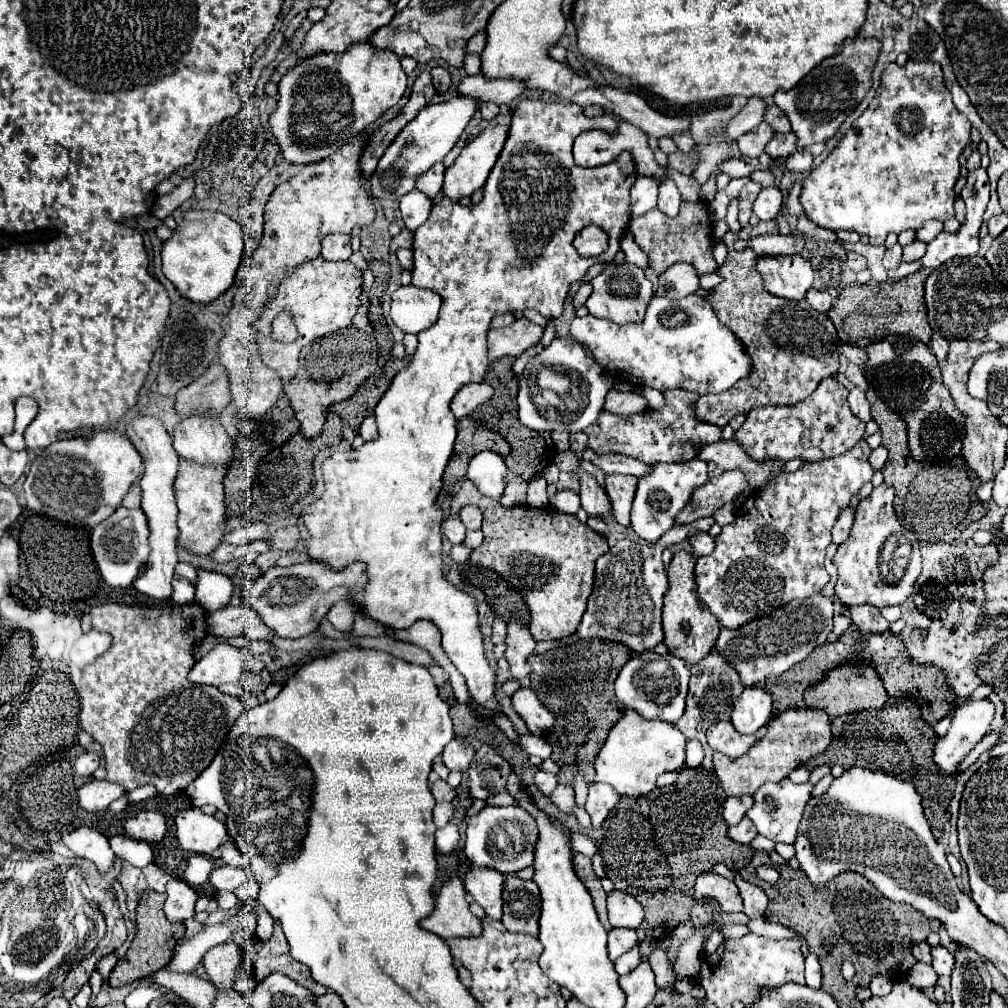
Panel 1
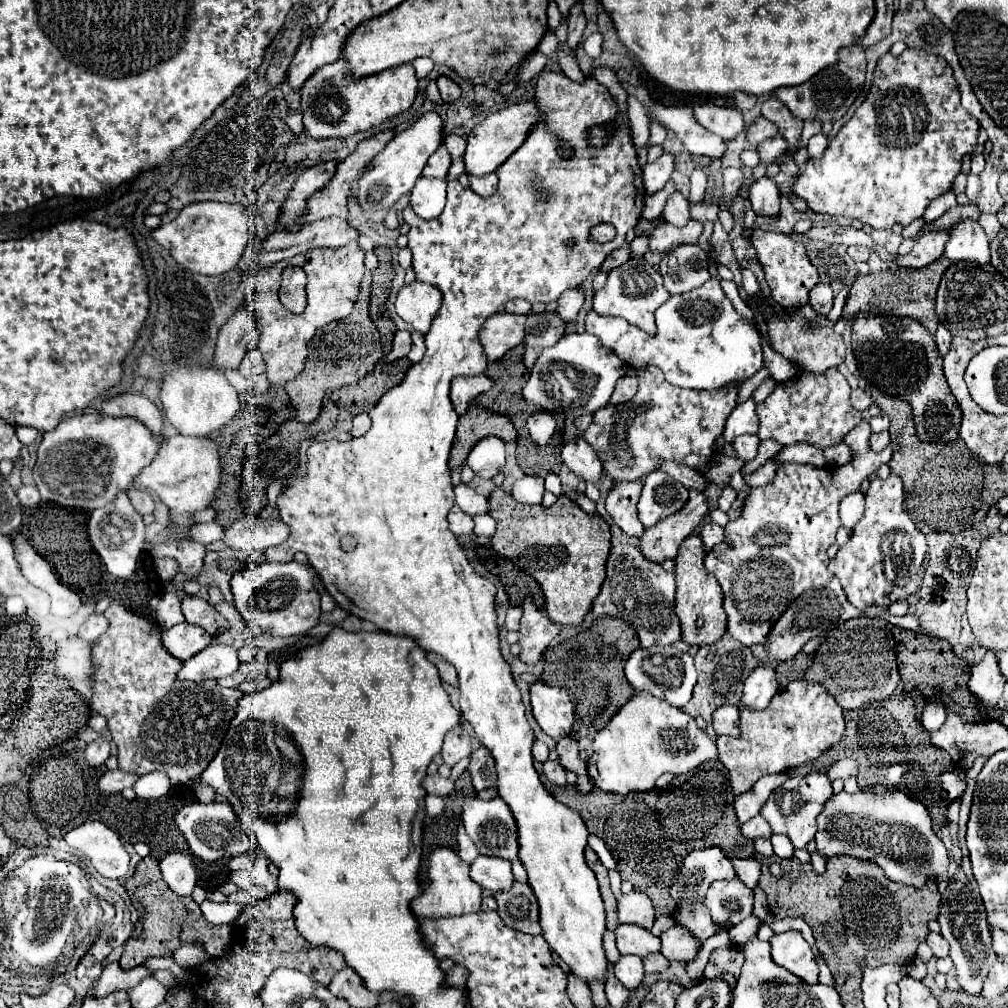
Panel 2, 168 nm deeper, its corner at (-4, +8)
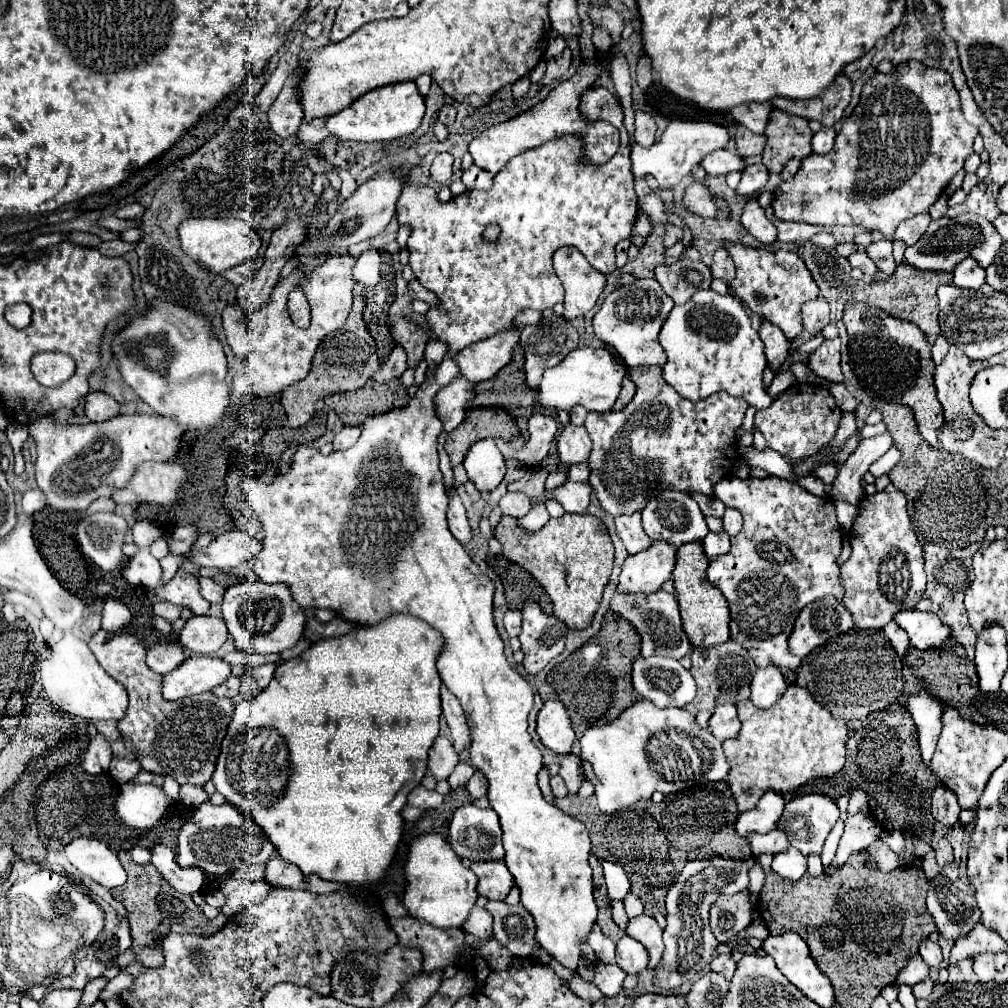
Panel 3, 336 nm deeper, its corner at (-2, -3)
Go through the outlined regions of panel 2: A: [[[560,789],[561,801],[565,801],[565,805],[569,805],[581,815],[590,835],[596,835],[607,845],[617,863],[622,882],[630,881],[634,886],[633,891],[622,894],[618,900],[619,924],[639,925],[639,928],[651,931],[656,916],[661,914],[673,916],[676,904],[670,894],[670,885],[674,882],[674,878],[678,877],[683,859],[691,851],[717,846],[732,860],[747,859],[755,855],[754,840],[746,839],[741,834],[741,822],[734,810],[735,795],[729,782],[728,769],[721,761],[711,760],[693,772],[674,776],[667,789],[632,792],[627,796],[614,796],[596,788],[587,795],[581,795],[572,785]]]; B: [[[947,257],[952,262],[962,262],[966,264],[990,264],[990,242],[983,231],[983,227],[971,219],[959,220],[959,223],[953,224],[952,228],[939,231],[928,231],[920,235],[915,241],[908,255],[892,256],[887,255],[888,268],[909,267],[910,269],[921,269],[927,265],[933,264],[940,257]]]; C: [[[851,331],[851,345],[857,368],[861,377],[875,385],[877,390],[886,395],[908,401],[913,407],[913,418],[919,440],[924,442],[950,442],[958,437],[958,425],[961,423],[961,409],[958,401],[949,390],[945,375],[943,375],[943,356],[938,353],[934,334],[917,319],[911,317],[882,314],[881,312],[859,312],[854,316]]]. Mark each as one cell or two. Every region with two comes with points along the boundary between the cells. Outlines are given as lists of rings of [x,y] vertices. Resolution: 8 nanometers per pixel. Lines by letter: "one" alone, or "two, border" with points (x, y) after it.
A: two, border (634, 890), (642, 892), (651, 901), (656, 915)
B: two, border (950, 228), (943, 251), (944, 255)
C: one

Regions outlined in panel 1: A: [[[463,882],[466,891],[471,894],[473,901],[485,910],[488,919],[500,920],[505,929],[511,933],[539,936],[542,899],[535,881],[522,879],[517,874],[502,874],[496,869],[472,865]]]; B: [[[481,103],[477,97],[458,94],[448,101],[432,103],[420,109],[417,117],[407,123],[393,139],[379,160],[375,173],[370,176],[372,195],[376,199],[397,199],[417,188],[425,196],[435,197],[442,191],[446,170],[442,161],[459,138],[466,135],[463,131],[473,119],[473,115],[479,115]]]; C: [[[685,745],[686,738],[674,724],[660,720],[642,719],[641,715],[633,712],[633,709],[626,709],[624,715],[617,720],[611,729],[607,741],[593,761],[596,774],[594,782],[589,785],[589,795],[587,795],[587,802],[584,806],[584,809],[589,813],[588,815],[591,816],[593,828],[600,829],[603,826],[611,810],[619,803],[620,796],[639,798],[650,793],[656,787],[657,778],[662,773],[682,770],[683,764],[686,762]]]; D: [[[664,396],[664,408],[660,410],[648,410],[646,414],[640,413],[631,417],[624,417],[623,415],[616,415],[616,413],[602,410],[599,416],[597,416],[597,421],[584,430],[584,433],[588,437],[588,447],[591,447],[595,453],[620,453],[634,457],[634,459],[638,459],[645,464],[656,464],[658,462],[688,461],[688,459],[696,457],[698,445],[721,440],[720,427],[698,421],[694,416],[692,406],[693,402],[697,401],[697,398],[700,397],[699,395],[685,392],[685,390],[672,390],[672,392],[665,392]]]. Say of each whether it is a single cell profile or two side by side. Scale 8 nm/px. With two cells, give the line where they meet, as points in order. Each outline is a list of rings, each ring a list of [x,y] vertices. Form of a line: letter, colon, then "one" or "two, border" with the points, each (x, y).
A: two, border (503, 874), (501, 897), (500, 919)
B: two, border (441, 162), (433, 164), (423, 172), (414, 183), (416, 187)
C: two, border (594, 782), (607, 783), (619, 796)
D: one

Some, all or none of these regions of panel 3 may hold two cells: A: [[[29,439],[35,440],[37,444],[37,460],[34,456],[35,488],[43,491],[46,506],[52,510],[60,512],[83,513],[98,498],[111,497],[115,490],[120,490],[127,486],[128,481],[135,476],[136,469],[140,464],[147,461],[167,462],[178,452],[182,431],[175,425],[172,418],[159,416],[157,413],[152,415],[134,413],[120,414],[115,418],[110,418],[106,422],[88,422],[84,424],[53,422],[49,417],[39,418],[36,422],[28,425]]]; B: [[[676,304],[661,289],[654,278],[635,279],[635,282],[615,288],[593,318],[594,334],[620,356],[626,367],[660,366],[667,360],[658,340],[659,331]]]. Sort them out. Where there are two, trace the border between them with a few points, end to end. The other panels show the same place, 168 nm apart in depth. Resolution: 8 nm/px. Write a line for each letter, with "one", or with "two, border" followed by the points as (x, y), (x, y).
A: one
B: one

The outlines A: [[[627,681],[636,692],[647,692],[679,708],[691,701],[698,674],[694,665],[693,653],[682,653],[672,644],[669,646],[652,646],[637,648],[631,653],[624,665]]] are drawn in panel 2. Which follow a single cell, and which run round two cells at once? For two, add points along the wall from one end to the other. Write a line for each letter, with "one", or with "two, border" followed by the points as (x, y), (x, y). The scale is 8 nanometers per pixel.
A: one

